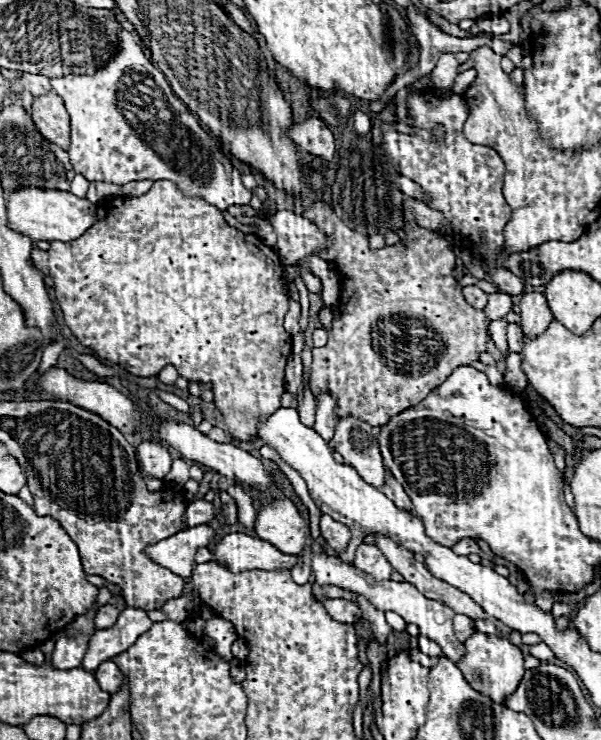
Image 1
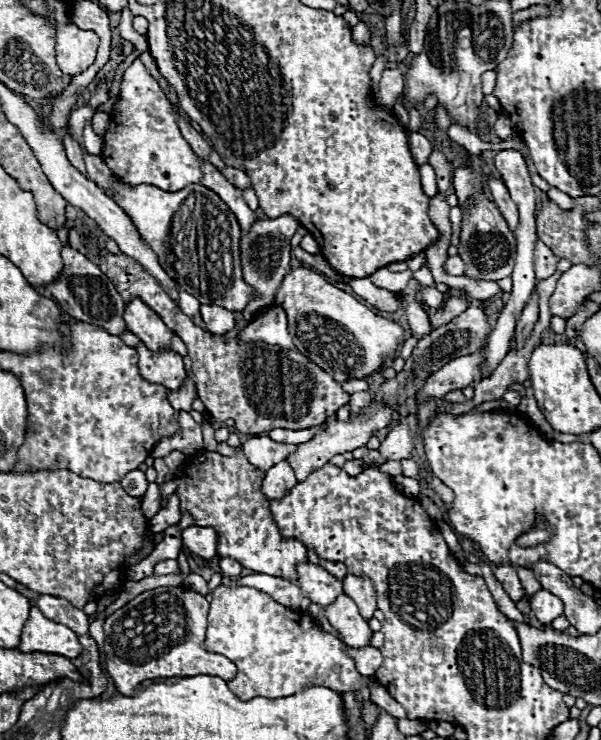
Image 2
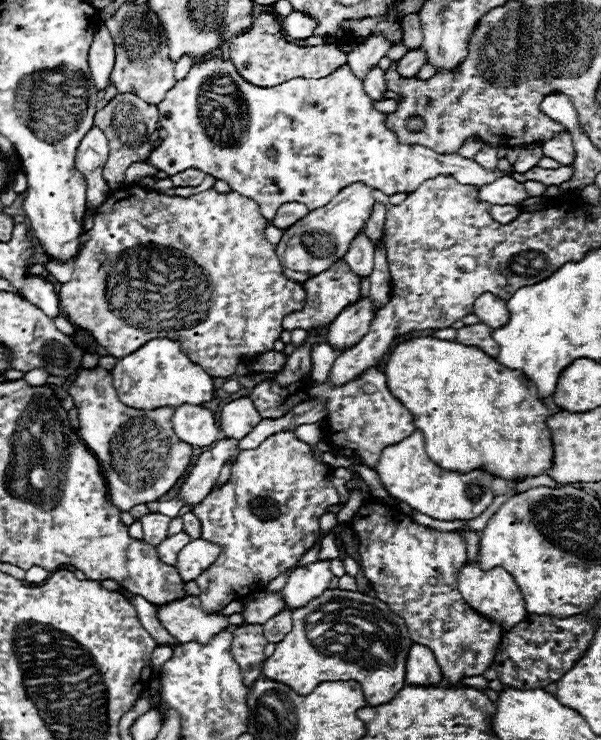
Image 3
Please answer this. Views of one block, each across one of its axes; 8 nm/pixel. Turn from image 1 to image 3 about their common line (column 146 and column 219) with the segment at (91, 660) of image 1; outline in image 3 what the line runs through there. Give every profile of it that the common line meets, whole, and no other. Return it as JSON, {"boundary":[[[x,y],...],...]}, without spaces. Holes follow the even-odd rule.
{"boundary":[[[186,596],[186,598],[182,598],[182,600],[174,600],[174,602],[162,604],[162,606],[158,606],[156,616],[158,616],[160,624],[178,640],[178,644],[186,644],[186,642],[192,642],[192,640],[196,640],[196,642],[200,642],[200,644],[206,644],[216,632],[228,628],[228,618],[226,618],[226,616],[204,614],[204,612],[202,612],[198,596]]]}

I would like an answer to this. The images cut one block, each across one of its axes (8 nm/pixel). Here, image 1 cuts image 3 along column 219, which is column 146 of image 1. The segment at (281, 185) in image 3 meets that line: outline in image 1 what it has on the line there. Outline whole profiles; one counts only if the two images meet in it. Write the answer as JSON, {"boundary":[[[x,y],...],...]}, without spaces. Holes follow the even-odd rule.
{"boundary":[[[128,30],[118,32],[114,56],[92,76],[86,74],[64,74],[60,78],[50,78],[52,88],[64,100],[70,122],[72,122],[72,142],[68,148],[74,172],[84,174],[86,180],[102,180],[114,184],[126,184],[136,180],[170,180],[190,196],[198,196],[220,210],[232,204],[248,204],[252,192],[244,188],[240,172],[230,166],[230,160],[222,154],[216,138],[202,130],[198,118],[174,96],[166,76],[146,58],[142,48],[134,42]]]}

